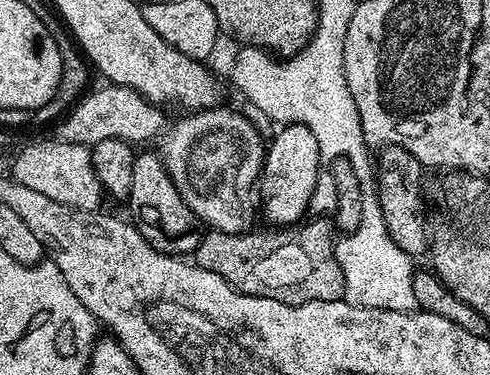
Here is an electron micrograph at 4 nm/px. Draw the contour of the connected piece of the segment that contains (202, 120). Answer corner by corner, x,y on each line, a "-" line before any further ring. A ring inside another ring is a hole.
222,107
194,110
184,115
186,117
183,120
178,120
175,124
173,121
165,133
166,141
162,144
162,150
160,149
160,157
181,198
198,215
207,229
240,234
251,231
252,228
249,218
246,217
246,195
253,184
255,187
259,183
262,164
266,160
267,145
264,140
262,144
262,136
258,133
257,126
248,117

